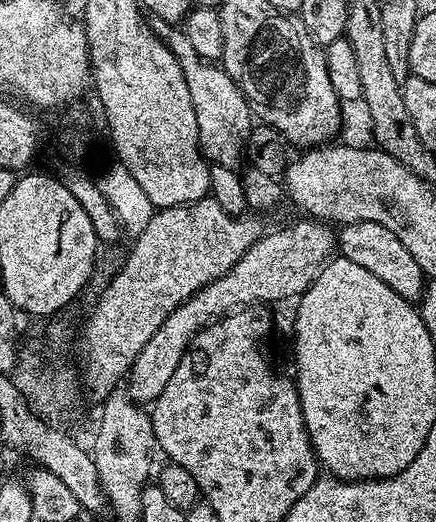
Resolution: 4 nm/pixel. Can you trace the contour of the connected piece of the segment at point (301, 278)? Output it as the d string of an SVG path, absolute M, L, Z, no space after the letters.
M299 218L296 224L287 224L276 232L264 231L259 241L249 246L247 253L221 278L209 282L201 290L197 290L141 346L141 354L133 362L129 373L131 388L129 395L140 406L150 405L165 390L177 362L181 358L189 342L198 334L200 328L207 328L216 320L242 309L244 306L263 306L266 300L287 300L298 298L307 291L309 285L319 277L319 272L328 260L332 259L337 248L337 232L330 223L314 218Z

